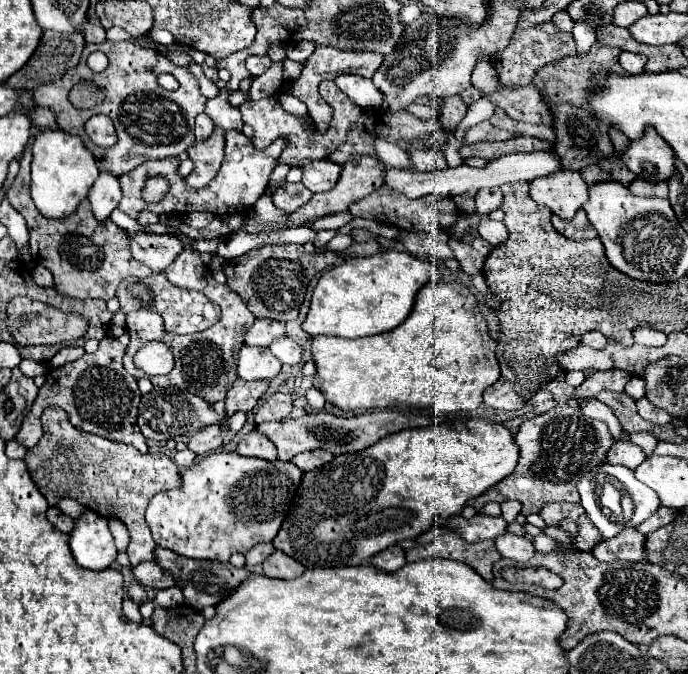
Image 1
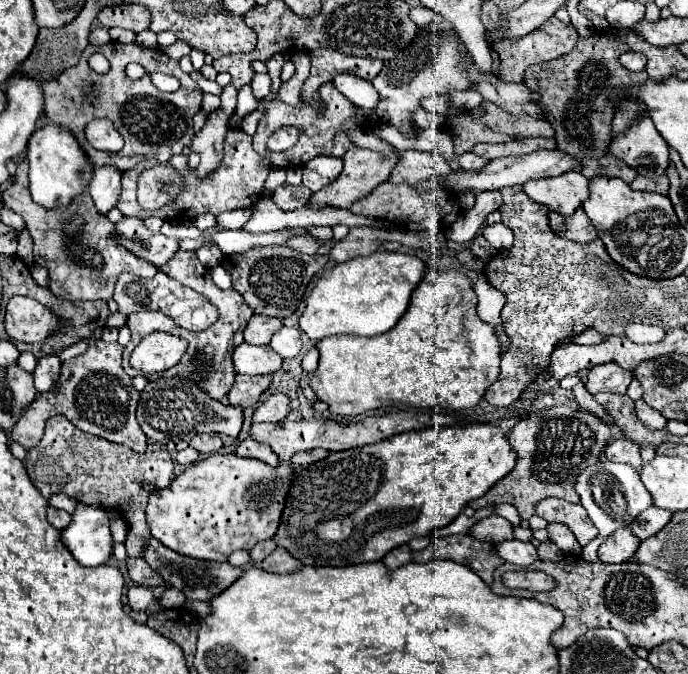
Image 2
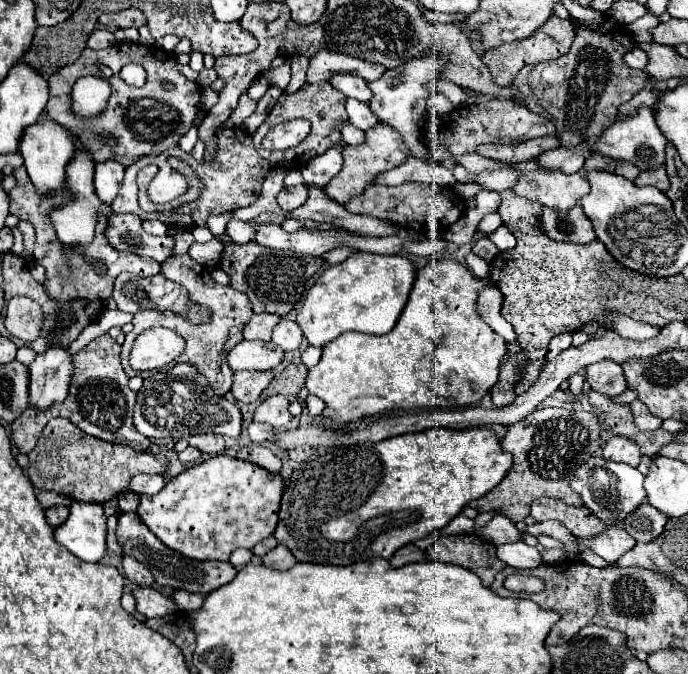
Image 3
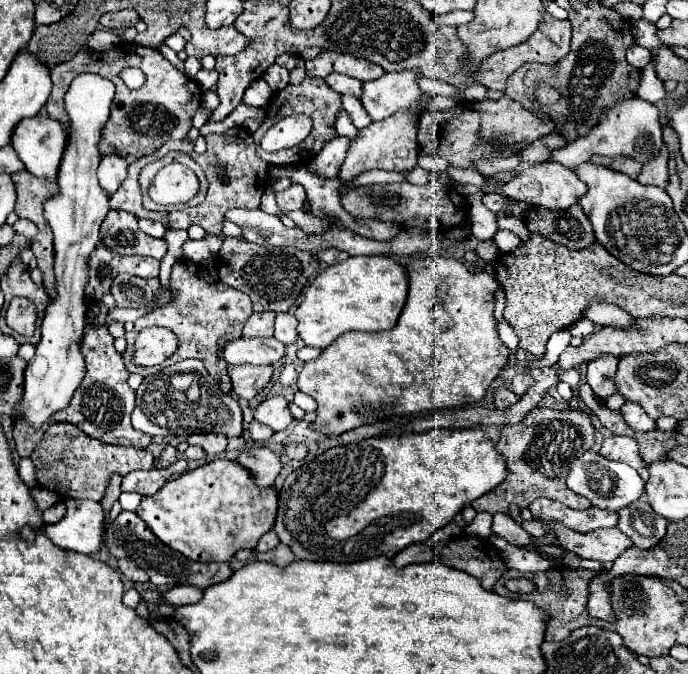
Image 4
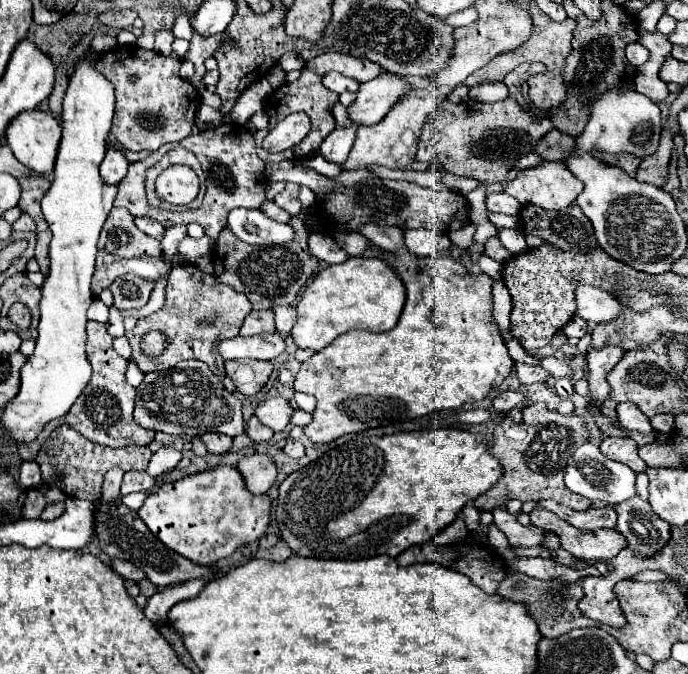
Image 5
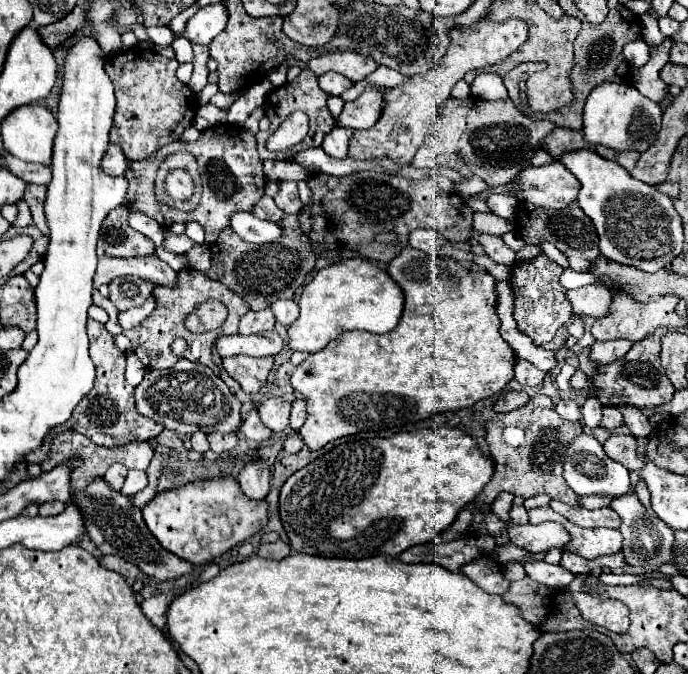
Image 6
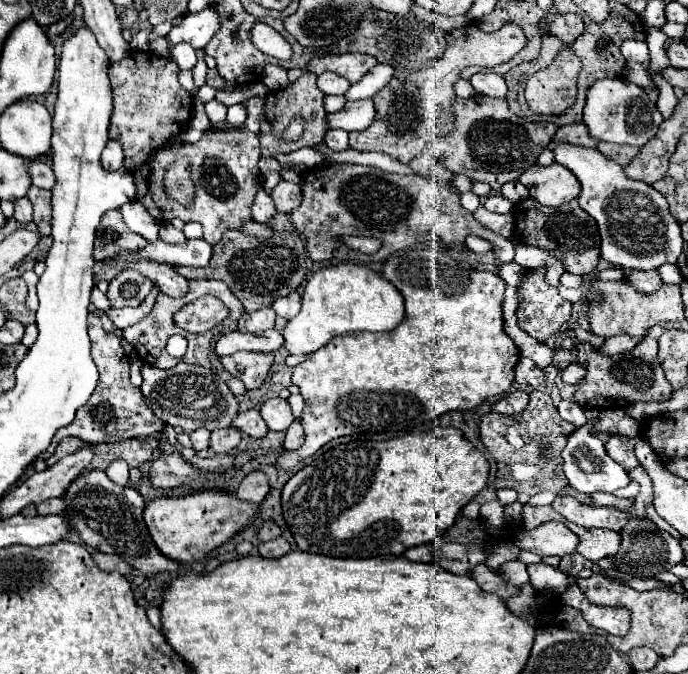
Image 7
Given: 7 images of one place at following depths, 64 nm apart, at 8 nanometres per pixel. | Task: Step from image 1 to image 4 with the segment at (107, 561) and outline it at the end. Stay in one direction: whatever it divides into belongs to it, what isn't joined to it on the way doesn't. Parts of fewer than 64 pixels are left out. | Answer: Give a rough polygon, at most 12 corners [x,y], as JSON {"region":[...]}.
{"region":[[70,500],[66,516],[42,528],[56,546],[94,556],[104,510]]}

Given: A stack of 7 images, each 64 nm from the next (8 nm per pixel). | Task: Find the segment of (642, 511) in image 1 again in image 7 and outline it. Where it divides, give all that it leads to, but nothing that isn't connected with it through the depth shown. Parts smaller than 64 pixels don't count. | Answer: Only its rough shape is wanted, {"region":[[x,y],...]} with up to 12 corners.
{"region":[[598,408],[568,438],[564,474],[576,492],[614,492],[628,472],[590,432]]}

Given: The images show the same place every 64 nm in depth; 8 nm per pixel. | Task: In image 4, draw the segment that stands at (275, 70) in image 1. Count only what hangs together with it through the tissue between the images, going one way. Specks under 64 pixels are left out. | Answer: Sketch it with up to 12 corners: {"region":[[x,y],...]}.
{"region":[[264,78],[254,80],[244,102],[254,108],[266,106],[270,100],[270,86]]}

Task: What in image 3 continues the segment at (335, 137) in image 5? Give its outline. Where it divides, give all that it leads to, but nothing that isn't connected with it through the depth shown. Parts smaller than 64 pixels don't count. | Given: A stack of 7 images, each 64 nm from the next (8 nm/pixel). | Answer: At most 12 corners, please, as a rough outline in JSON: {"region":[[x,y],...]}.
{"region":[[336,146],[314,156],[304,168],[304,184],[322,188],[342,170]]}

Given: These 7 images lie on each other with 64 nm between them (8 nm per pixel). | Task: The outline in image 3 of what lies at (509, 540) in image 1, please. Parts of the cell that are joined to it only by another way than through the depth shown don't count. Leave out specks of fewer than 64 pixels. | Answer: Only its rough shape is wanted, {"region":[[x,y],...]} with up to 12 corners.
{"region":[[524,542],[498,546],[498,558],[528,570],[542,564],[540,552]]}

